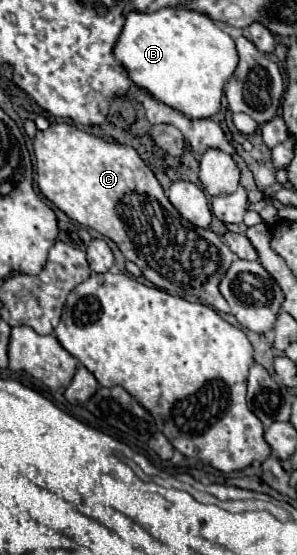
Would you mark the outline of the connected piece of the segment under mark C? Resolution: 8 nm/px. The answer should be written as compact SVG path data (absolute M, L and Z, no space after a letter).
M51 124L45 132L37 132L33 150L39 190L59 210L81 226L111 238L157 288L173 296L195 296L219 312L229 312L217 286L235 254L215 232L193 226L175 210L135 148L87 134L73 124Z

